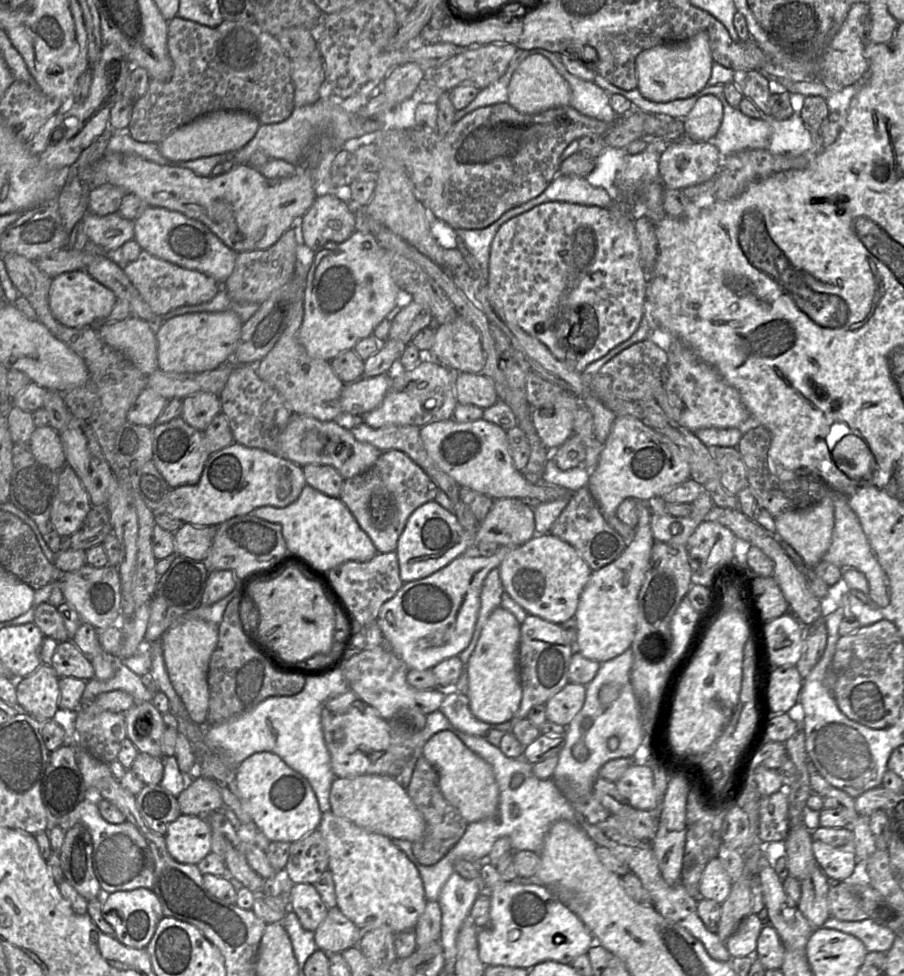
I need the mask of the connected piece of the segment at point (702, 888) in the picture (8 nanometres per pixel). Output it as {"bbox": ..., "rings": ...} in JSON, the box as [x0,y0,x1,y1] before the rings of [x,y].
{"bbox":[698,857,733,904],"rings":[[[718,857],[713,858],[704,868],[698,886],[700,898],[722,904],[729,896],[733,882]]]}

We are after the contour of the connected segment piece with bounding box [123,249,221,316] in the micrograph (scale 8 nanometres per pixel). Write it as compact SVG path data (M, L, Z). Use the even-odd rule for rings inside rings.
M143 249L135 261L123 267L123 272L157 316L164 316L183 306L209 302L221 287L221 284L203 273L169 263Z

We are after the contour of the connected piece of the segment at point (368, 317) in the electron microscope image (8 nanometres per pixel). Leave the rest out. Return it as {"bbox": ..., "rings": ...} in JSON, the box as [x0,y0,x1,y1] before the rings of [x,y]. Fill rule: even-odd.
{"bbox":[298,229,413,361],"rings":[[[357,229],[339,244],[326,244],[314,251],[304,287],[304,314],[298,331],[307,354],[315,359],[332,361],[347,350],[353,350],[360,340],[373,335],[374,329],[398,308],[408,305],[413,298],[403,293],[393,281],[387,251],[366,229]]]}

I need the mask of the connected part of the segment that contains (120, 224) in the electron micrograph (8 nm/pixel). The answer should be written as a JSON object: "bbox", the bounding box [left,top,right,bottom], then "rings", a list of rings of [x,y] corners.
{"bbox":[82,211,134,256],"rings":[[[87,211],[82,217],[88,239],[101,246],[109,255],[114,256],[120,247],[134,238],[134,221],[121,217],[117,212],[106,216],[98,216]]]}

